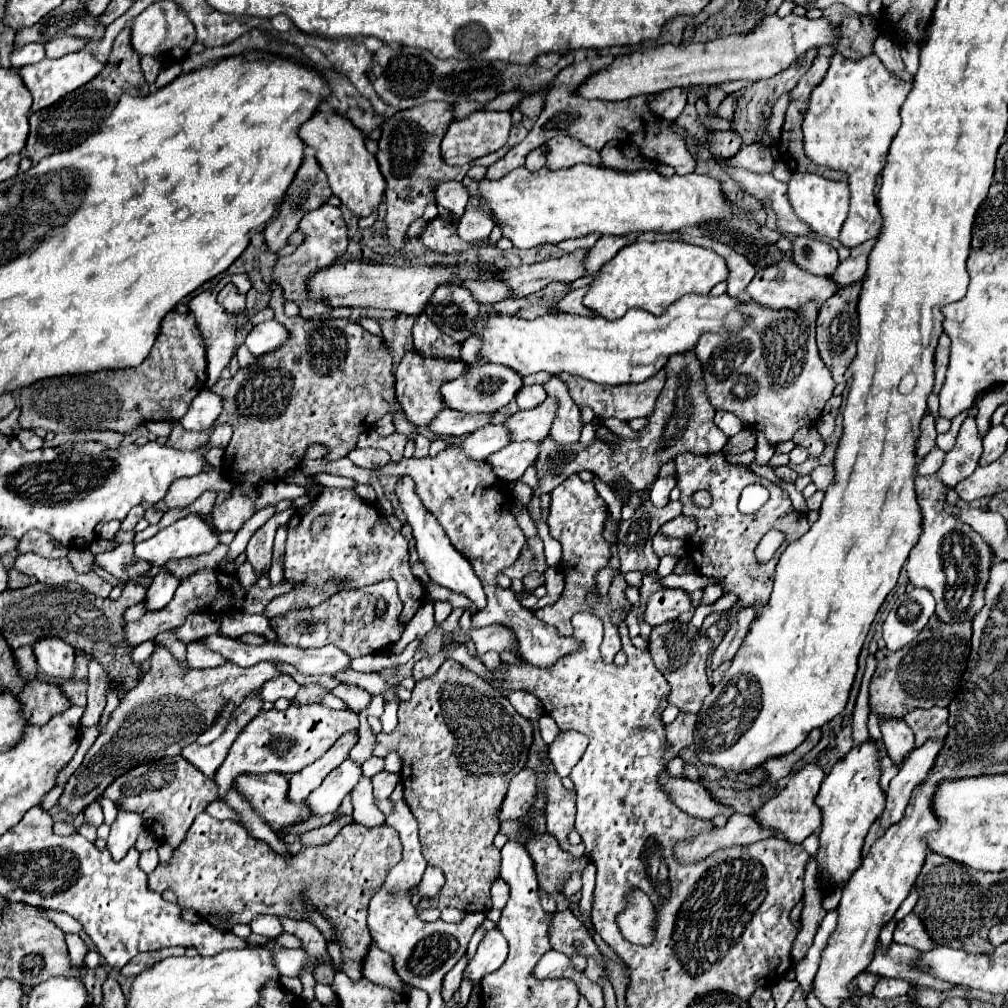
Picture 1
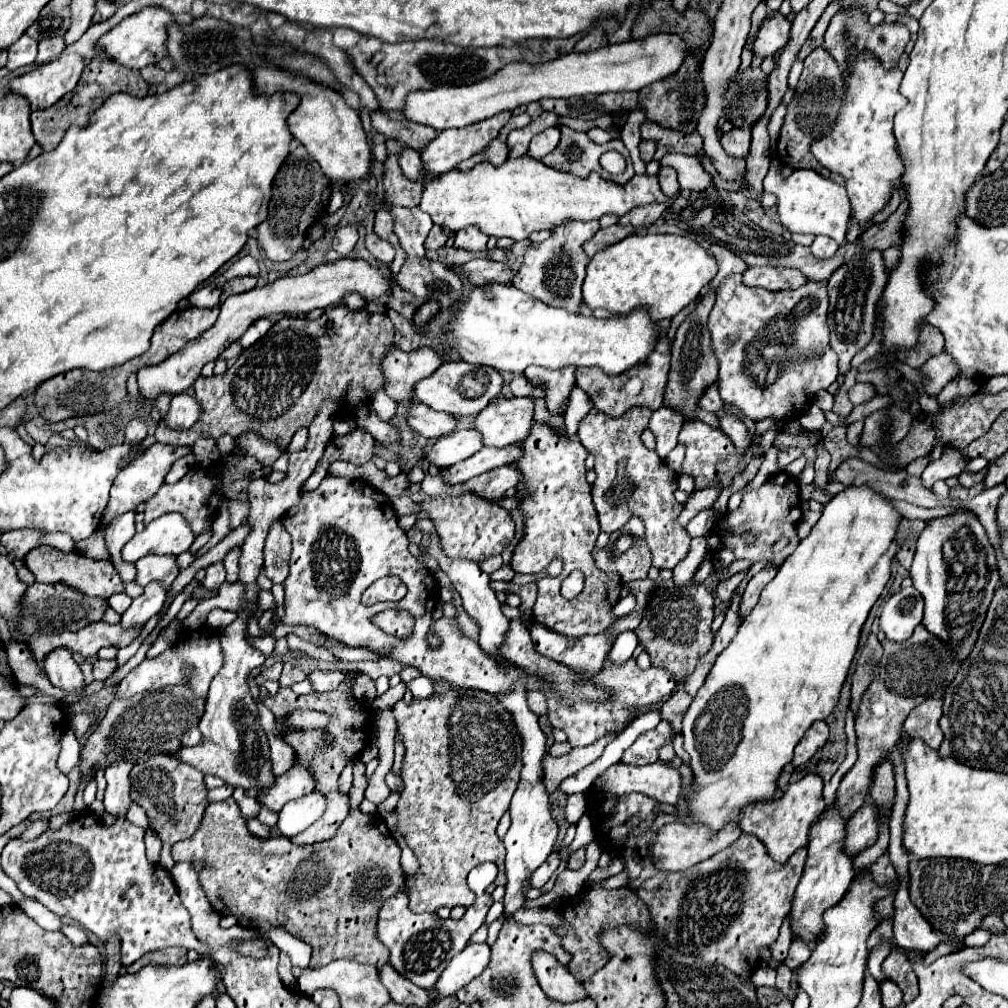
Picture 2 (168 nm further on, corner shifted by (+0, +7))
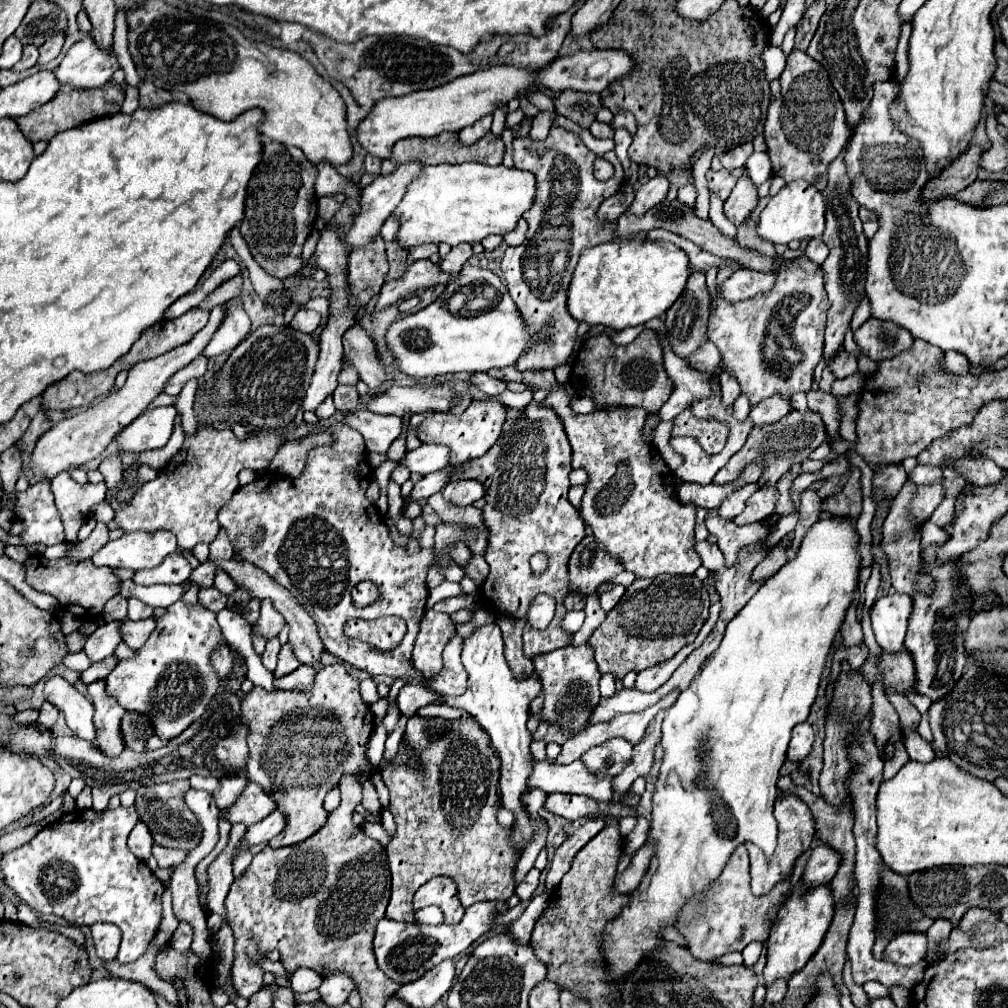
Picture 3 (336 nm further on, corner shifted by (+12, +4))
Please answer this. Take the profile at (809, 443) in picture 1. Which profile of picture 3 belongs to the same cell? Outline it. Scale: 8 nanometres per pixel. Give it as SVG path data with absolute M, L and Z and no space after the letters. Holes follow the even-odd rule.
M808 488L802 492L800 496L800 508L798 508L798 524L796 524L796 530L794 530L794 540L792 540L792 548L798 550L804 534L808 532L808 528L818 520L818 512L820 512L820 496Z

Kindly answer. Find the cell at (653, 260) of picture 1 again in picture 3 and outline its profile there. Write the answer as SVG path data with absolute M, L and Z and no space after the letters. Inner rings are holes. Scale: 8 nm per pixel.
M612 240L582 252L568 288L568 312L578 322L604 324L614 330L638 326L660 318L684 292L688 276L688 256L672 242Z

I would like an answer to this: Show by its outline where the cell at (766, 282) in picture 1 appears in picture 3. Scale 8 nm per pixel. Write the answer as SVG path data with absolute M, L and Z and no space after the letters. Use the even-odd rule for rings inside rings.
M740 268L736 270L720 288L726 300L748 300L756 294L770 292L774 288L776 274L772 272L756 272Z

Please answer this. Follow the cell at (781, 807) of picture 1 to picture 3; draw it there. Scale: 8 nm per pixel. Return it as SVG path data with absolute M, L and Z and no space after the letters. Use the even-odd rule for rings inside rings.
M786 792L784 796L780 796L776 800L774 810L776 810L776 822L778 822L778 846L776 846L774 854L770 858L766 858L764 852L760 848L756 848L756 844L746 844L746 850L750 854L750 868L752 868L752 892L756 896L770 892L776 882L780 882L784 876L788 876L794 868L796 858L810 846L810 842L814 838L812 812L808 812L808 806L794 792Z

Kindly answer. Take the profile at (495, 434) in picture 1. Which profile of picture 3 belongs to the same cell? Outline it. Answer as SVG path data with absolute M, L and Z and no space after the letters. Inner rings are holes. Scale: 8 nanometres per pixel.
M422 444L420 448L406 454L402 460L410 468L410 472L430 474L448 466L448 446L446 444Z

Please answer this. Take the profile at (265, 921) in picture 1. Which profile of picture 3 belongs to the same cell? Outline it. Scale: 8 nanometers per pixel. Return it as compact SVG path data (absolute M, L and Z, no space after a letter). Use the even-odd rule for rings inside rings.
M300 967L291 976L290 983L294 993L306 993L316 990L322 982L322 976L316 972Z

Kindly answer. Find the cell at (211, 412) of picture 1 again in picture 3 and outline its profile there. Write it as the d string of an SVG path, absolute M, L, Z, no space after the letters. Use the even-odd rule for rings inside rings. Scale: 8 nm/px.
M174 406L142 412L130 426L126 426L118 434L118 450L138 454L142 450L162 448L174 430L174 420L176 420Z

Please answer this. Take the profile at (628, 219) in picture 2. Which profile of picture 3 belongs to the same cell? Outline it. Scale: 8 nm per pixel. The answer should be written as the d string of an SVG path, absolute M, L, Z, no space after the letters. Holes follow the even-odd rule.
M656 176L656 178L648 180L646 184L642 184L640 190L636 192L636 198L630 204L628 212L634 216L644 216L652 206L656 206L658 202L662 202L666 198L668 184L670 182L664 176Z

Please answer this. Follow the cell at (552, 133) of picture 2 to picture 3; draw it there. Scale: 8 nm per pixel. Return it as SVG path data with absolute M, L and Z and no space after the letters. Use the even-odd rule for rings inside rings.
M540 112L540 114L534 118L528 136L530 136L532 140L546 140L548 130L550 130L550 126L552 126L552 120L554 120L552 114L548 114L548 112Z

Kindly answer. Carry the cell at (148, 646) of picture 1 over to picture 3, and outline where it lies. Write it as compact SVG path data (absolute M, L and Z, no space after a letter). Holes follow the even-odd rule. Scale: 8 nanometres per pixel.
M76 652L76 654L68 654L64 658L64 666L68 666L70 670L78 670L84 672L92 662L88 662L88 658L84 656L84 652Z

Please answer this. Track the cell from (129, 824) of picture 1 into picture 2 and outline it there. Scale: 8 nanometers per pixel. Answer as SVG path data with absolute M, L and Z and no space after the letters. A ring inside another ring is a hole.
M120 759L108 765L106 769L106 795L104 795L104 807L112 815L126 815L132 799L130 799L130 771L134 763Z

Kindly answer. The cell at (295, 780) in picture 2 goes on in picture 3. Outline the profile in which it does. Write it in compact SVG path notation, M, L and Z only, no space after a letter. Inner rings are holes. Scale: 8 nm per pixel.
M250 782L244 788L242 796L228 808L226 818L232 824L242 822L246 826L252 826L266 818L272 810L276 810L276 802L272 800L272 796L268 796L268 792L264 792L258 784Z

